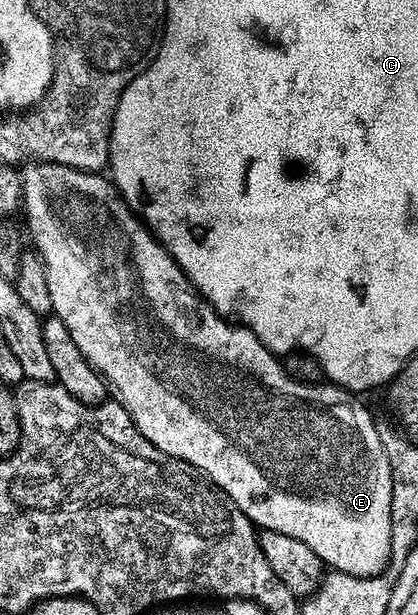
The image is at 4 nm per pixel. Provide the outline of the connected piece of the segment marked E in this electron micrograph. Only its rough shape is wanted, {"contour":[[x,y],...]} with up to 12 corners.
{"contour":[[22,174],[134,427],[331,571],[391,561],[361,397],[217,314],[118,187]]}

